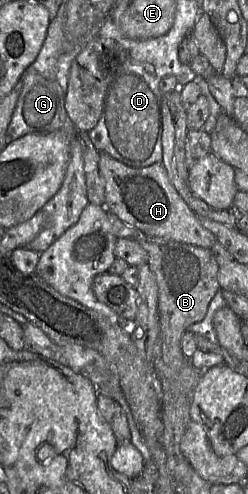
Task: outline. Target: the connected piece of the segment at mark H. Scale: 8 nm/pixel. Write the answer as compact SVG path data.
M99 152L99 171L105 185L105 208L118 216L123 222L138 228L144 234L177 242L192 244L211 249L216 243L216 237L202 226L198 216L184 201L171 183L162 162L148 167L131 167L111 157L105 152Z

